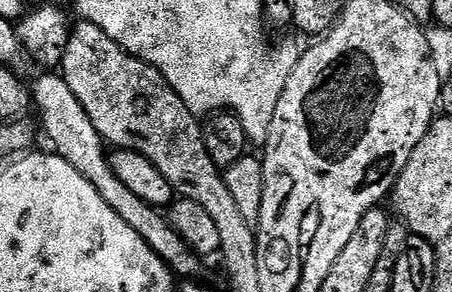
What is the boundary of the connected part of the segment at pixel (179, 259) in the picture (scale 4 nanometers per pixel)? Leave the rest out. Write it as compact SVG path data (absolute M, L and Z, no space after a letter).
M43 73L35 84L30 84L29 91L33 96L34 110L39 110L43 131L47 134L48 141L55 146L52 147L54 154L69 161L69 165L73 165L73 169L77 169L77 173L81 173L81 177L85 177L85 181L89 181L89 185L93 185L93 189L101 193L101 201L105 201L105 205L109 205L109 209L113 209L113 213L117 213L121 221L129 225L129 229L137 229L137 233L141 233L149 249L153 249L153 253L157 253L157 257L161 257L161 261L165 261L176 276L198 276L195 274L199 271L200 256L196 255L171 227L168 216L160 208L150 207L145 201L141 201L141 197L133 194L126 185L121 185L117 173L113 173L111 168L108 152L106 150L103 152L105 149L103 138L98 135L97 129L93 129L89 113L81 109L81 101L77 101L73 89L69 89L62 74Z

